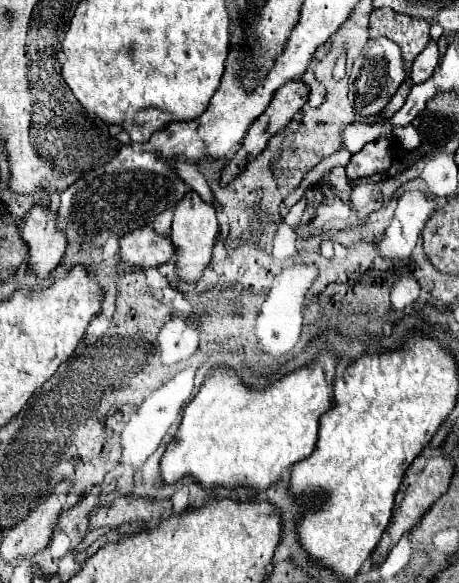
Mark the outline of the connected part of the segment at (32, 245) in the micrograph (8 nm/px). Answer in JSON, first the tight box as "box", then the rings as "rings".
{"box":[22,204,68,278],"rings":[[[34,204],[24,216],[22,238],[28,242],[28,264],[38,278],[46,278],[60,264],[68,246],[66,232],[58,230],[58,212],[40,204]]]}

